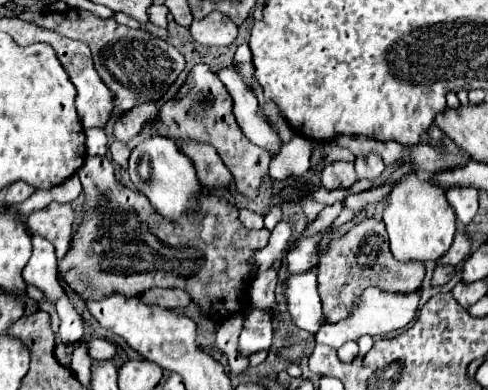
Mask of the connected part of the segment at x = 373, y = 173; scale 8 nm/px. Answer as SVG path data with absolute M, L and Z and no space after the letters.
M358 155L354 165L356 165L358 179L376 181L384 171L384 163L382 163L380 155Z

